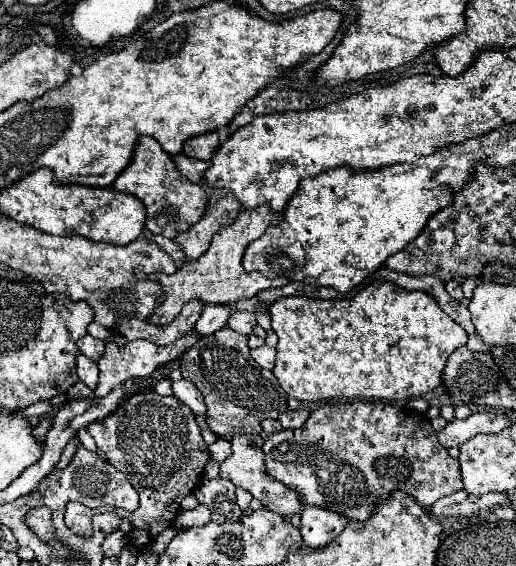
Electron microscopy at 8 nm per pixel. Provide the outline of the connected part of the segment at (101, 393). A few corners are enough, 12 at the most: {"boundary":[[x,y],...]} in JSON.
{"boundary":[[197,335],[157,347],[145,339],[107,343],[95,397],[151,375],[185,353]]}

